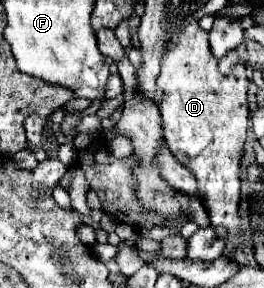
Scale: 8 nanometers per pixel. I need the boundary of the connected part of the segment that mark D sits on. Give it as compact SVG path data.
M188 23L178 31L178 41L164 47L162 71L156 79L156 85L164 93L158 103L164 139L178 161L196 175L212 225L222 225L228 231L224 255L230 257L232 251L242 243L238 231L238 169L248 131L246 69L242 63L238 63L230 75L222 75L218 71L218 59L212 55L208 43L208 31L204 31L198 23Z

